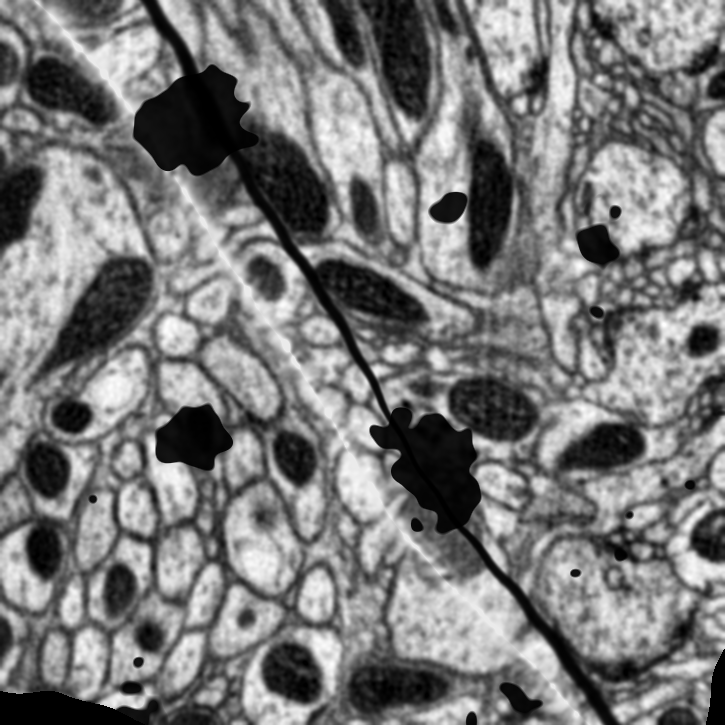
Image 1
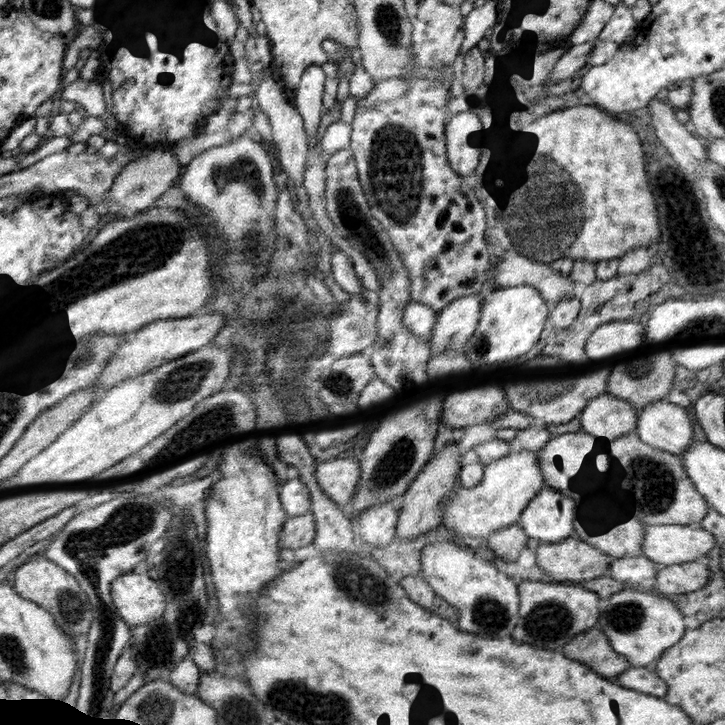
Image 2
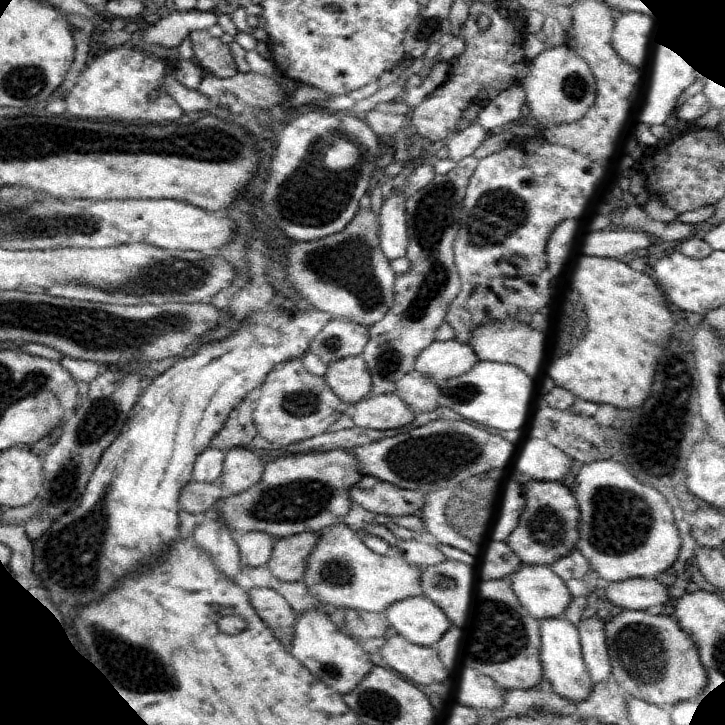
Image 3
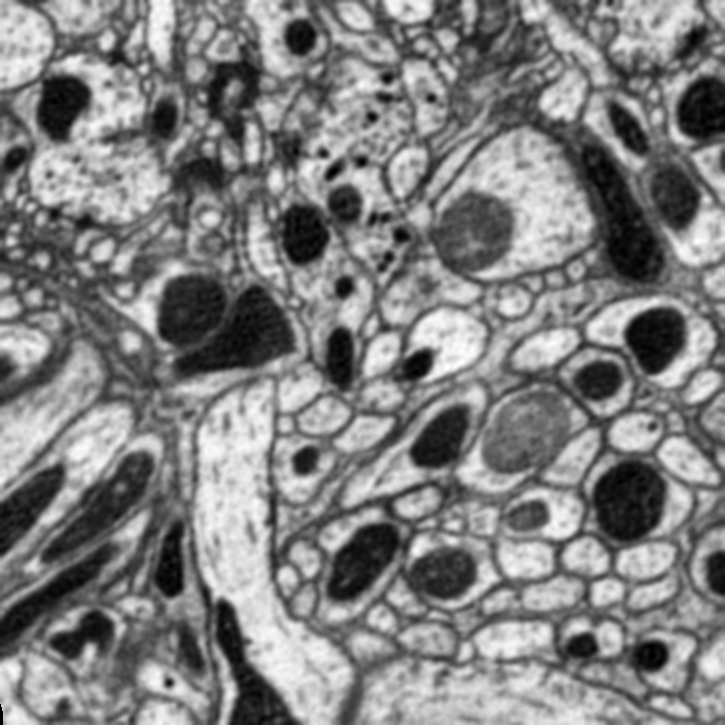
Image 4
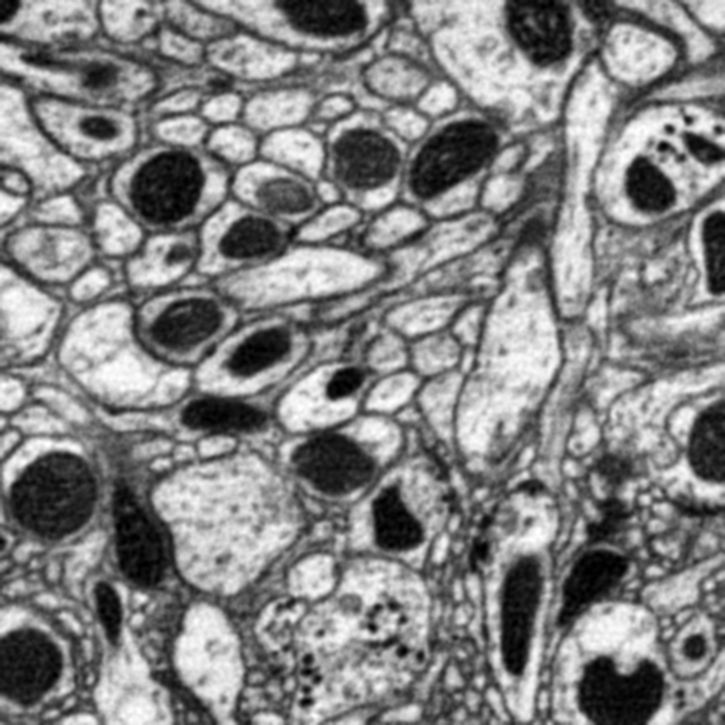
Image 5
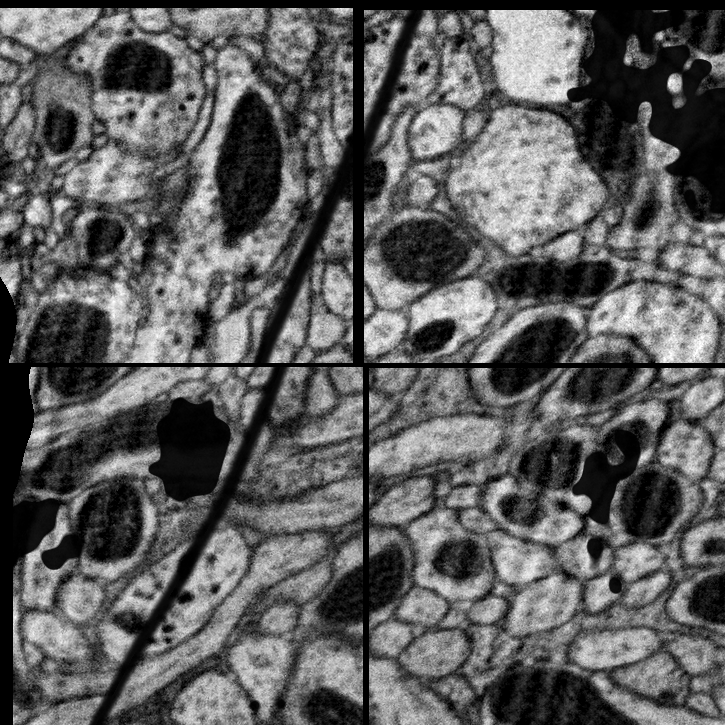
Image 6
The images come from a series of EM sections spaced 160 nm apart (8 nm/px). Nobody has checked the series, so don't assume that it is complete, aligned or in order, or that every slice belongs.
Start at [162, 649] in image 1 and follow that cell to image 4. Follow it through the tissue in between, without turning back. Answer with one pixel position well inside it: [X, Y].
[629, 498]

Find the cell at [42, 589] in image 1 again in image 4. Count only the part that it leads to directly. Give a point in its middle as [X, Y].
[665, 659]

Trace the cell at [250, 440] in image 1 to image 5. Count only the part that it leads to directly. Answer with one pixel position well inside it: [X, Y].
[397, 224]

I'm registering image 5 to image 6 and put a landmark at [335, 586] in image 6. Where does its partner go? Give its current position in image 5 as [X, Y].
[502, 147]

